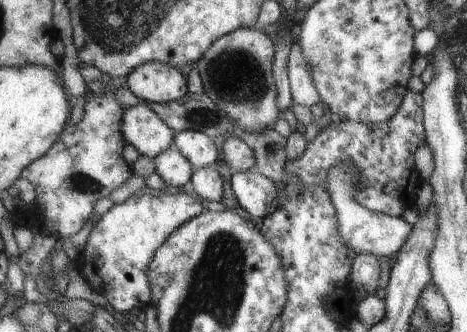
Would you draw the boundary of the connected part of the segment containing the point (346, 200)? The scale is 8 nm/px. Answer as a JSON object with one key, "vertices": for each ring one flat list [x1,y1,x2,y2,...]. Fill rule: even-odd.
{"vertices":[[340,161,329,170,328,188,332,202,337,208,343,239,358,255,360,253,370,253,379,257,396,255,396,252,399,252,406,244,414,226,408,224,402,217,394,217,366,208,358,200,358,184,364,178,365,176,360,171,357,171,353,164,348,161]]}

